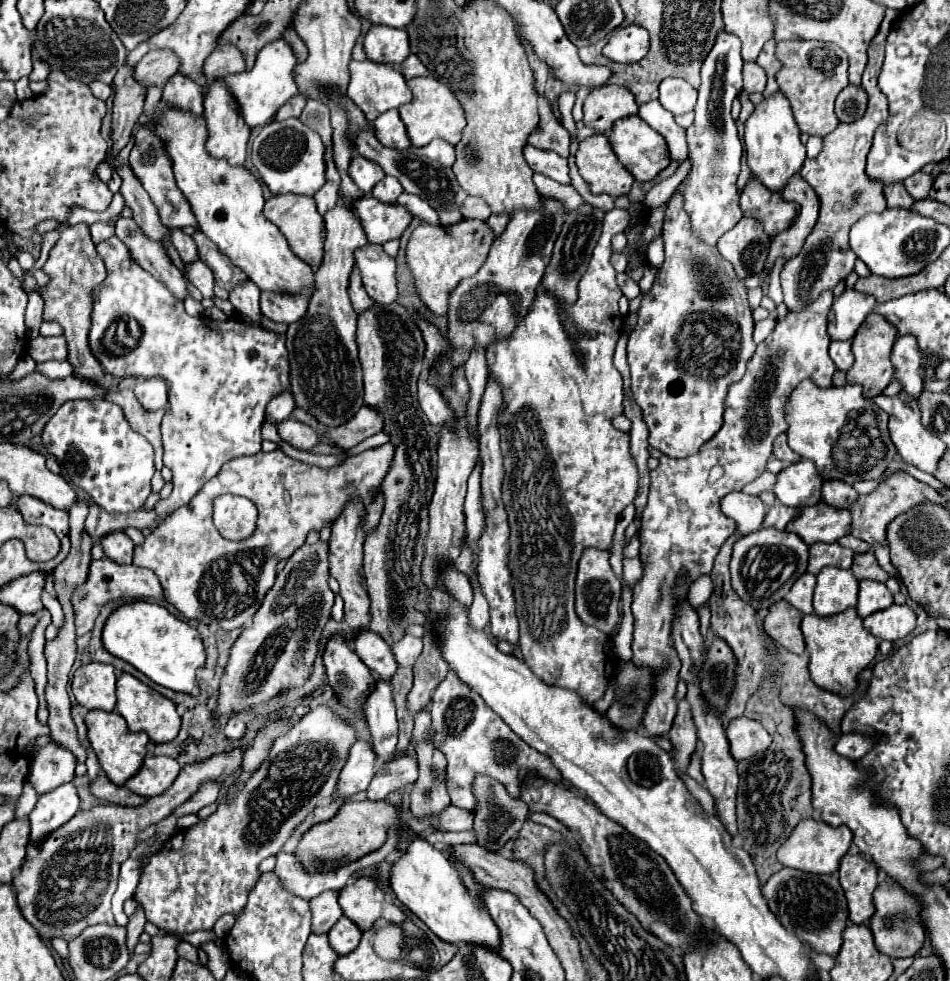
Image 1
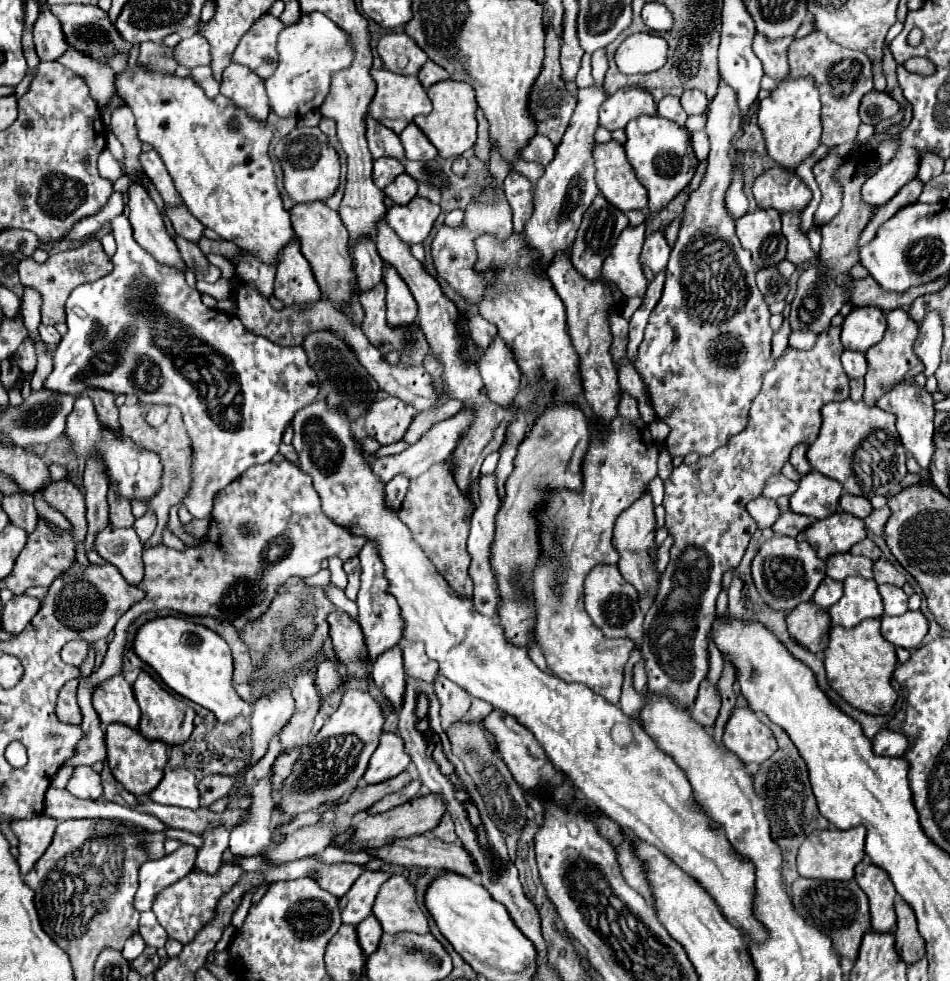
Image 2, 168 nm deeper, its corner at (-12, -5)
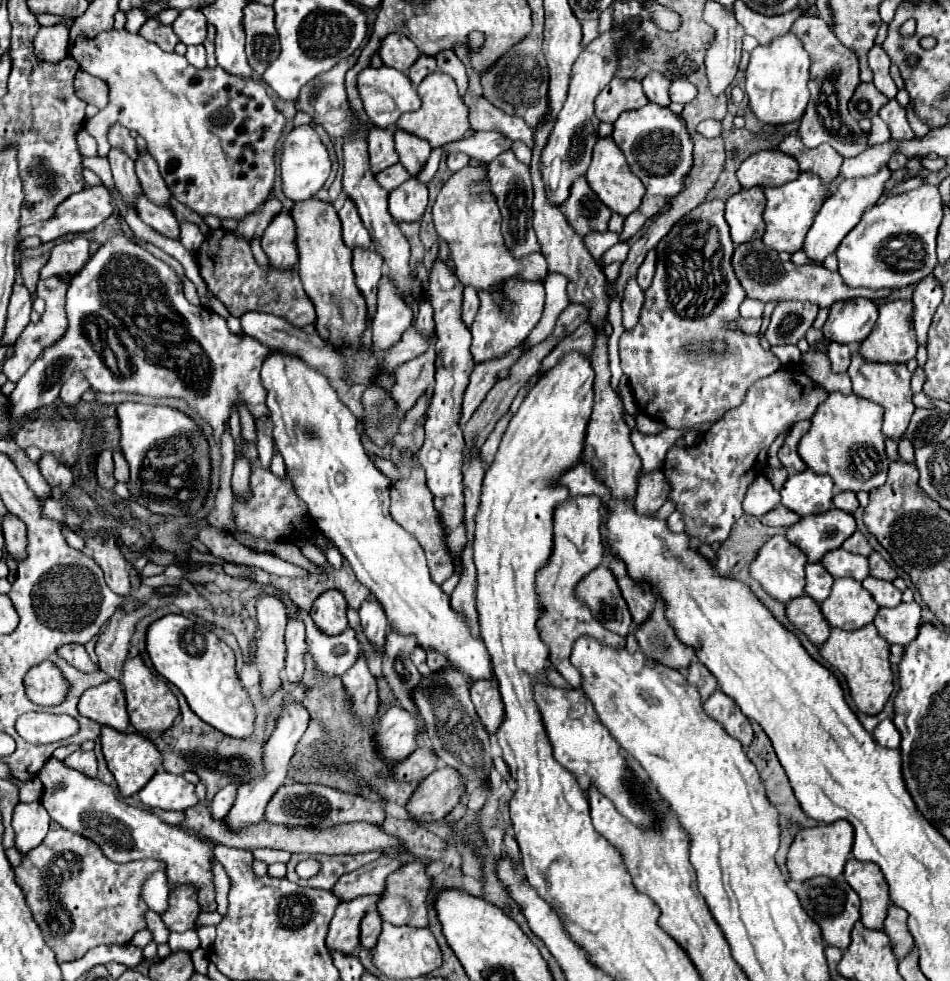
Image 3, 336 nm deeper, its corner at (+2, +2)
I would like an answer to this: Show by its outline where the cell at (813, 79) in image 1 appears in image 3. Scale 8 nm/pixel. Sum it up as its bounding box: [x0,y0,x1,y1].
[791,15,869,157]

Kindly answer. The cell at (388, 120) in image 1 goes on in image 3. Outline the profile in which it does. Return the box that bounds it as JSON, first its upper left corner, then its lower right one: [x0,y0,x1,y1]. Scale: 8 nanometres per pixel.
[395,129,431,177]

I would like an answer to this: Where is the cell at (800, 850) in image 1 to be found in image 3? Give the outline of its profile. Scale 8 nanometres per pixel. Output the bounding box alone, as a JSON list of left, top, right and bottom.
[787,821,853,881]

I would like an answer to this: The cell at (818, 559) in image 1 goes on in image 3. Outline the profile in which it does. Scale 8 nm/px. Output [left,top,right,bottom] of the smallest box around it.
[821,549,869,581]

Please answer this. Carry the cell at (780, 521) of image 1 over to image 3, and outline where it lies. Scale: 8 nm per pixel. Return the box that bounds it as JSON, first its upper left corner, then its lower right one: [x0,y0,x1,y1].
[761,505,801,527]

